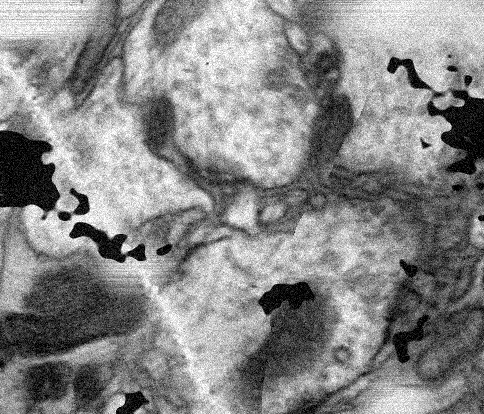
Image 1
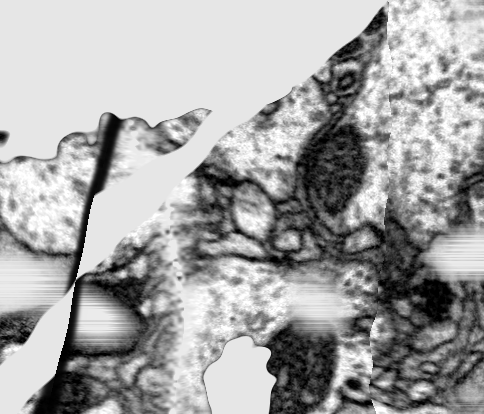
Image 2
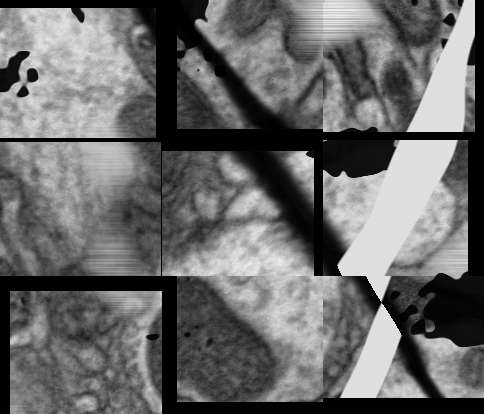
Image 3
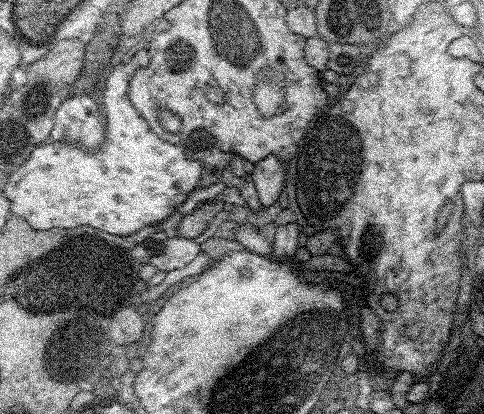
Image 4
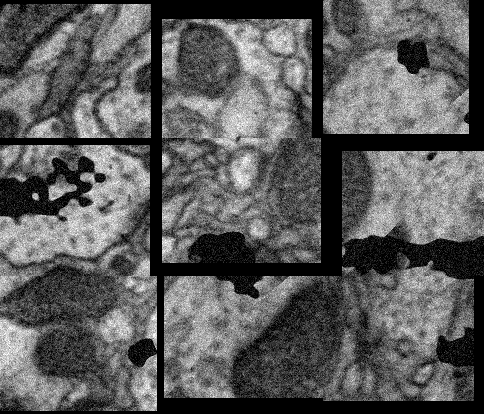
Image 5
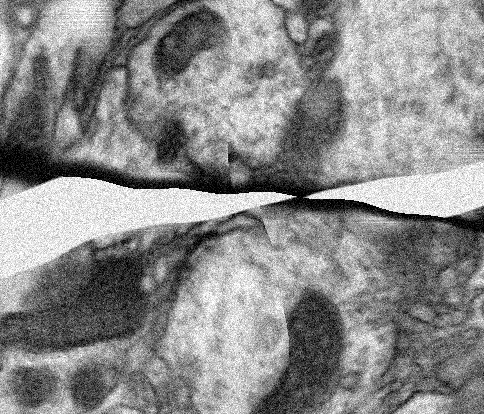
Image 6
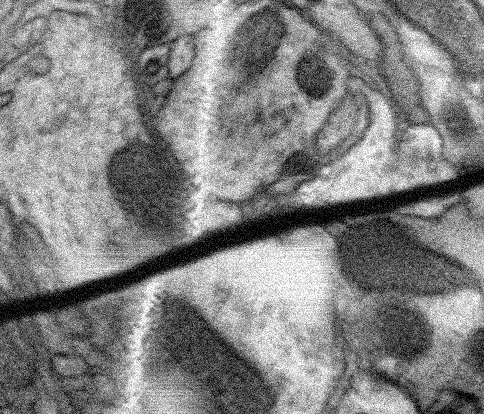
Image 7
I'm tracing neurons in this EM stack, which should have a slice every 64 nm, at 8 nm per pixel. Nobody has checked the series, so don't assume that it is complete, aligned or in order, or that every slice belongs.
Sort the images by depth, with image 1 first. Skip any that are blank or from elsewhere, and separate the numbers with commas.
1, 6, 2, 3, 7, 4, 5

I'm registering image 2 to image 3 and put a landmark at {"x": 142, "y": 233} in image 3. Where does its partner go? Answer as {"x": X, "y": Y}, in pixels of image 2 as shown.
{"x": 355, "y": 275}

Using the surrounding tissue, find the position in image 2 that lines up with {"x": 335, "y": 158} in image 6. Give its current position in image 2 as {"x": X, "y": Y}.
{"x": 358, "y": 194}

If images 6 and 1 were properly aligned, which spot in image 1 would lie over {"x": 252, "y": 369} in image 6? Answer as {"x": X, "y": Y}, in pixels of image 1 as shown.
{"x": 235, "y": 332}

